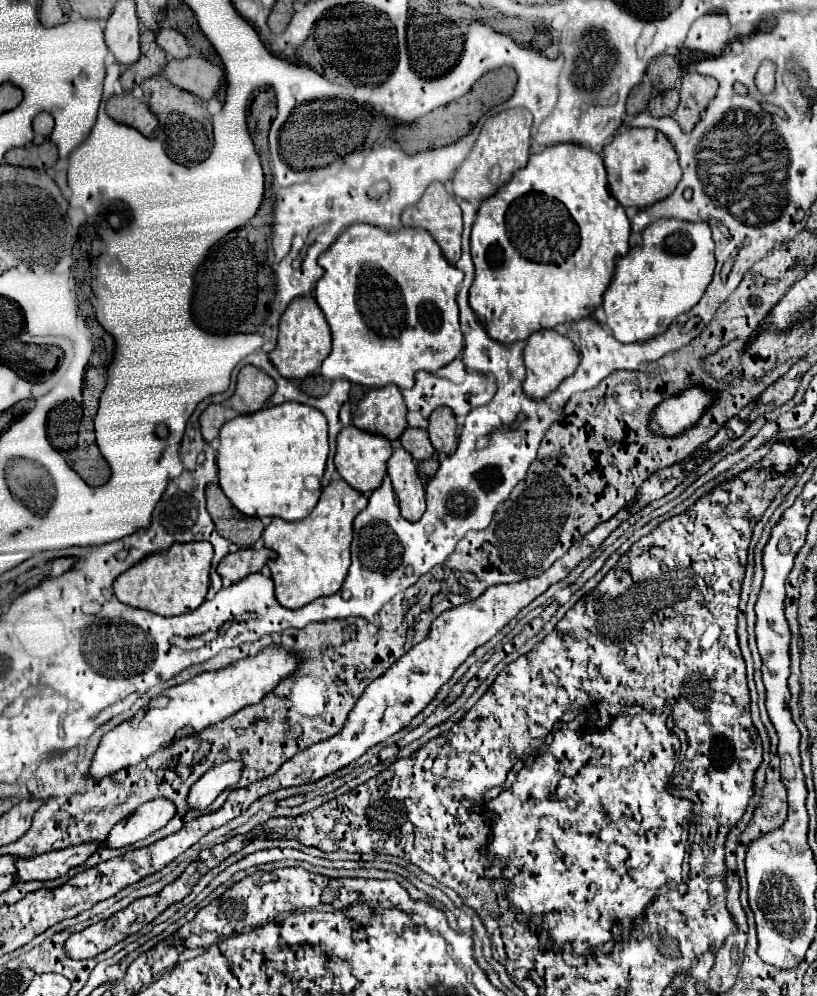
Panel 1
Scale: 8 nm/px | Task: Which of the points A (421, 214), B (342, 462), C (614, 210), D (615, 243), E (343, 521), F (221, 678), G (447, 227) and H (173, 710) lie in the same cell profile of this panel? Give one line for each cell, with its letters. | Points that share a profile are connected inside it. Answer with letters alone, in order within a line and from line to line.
A G
B
C D
E
F H

